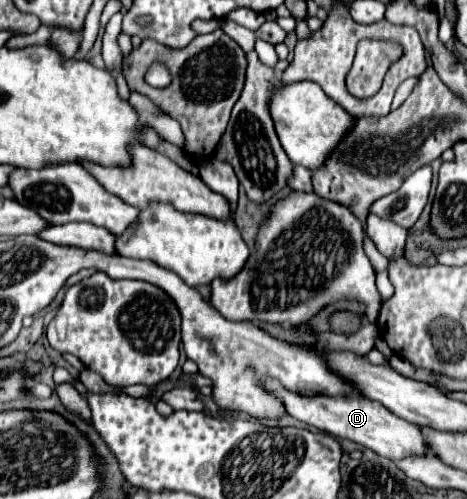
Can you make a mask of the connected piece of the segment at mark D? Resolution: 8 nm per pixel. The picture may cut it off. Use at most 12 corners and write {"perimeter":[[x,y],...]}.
{"perimeter":[[285,392],[289,416],[389,460],[433,454],[421,428],[369,398]]}

